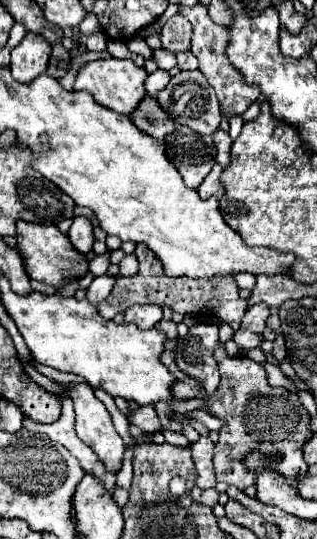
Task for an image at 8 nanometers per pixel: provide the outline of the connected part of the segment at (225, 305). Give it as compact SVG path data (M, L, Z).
M137 244L135 254L139 260L139 272L131 278L119 278L119 286L115 286L113 292L107 296L107 300L103 300L97 306L101 316L111 320L117 312L127 310L133 304L159 304L159 306L171 306L173 312L181 312L181 314L217 316L223 322L227 322L233 330L239 328L241 318L247 310L247 300L239 298L237 282L233 276L211 276L211 278L177 276L177 278L169 278L165 274L157 274L157 272L163 272L163 266L161 266L161 260L157 260L155 252L149 246Z

